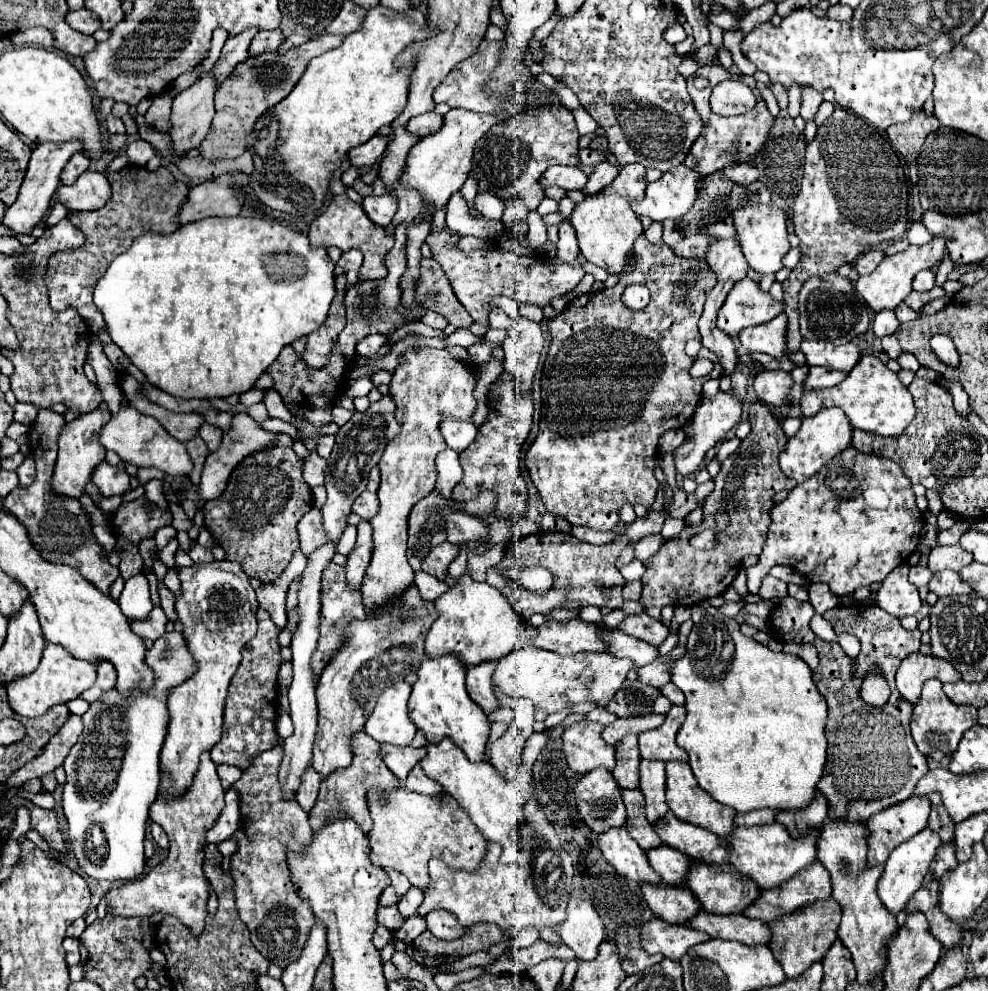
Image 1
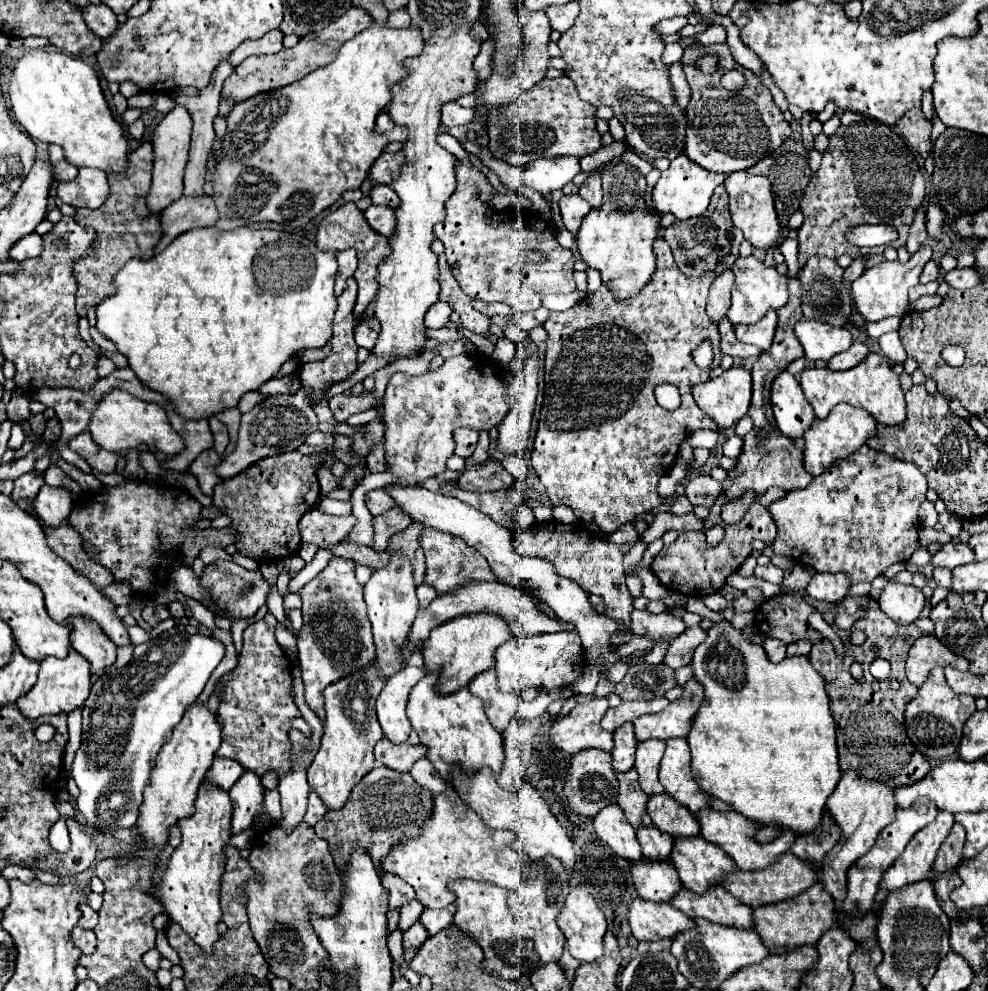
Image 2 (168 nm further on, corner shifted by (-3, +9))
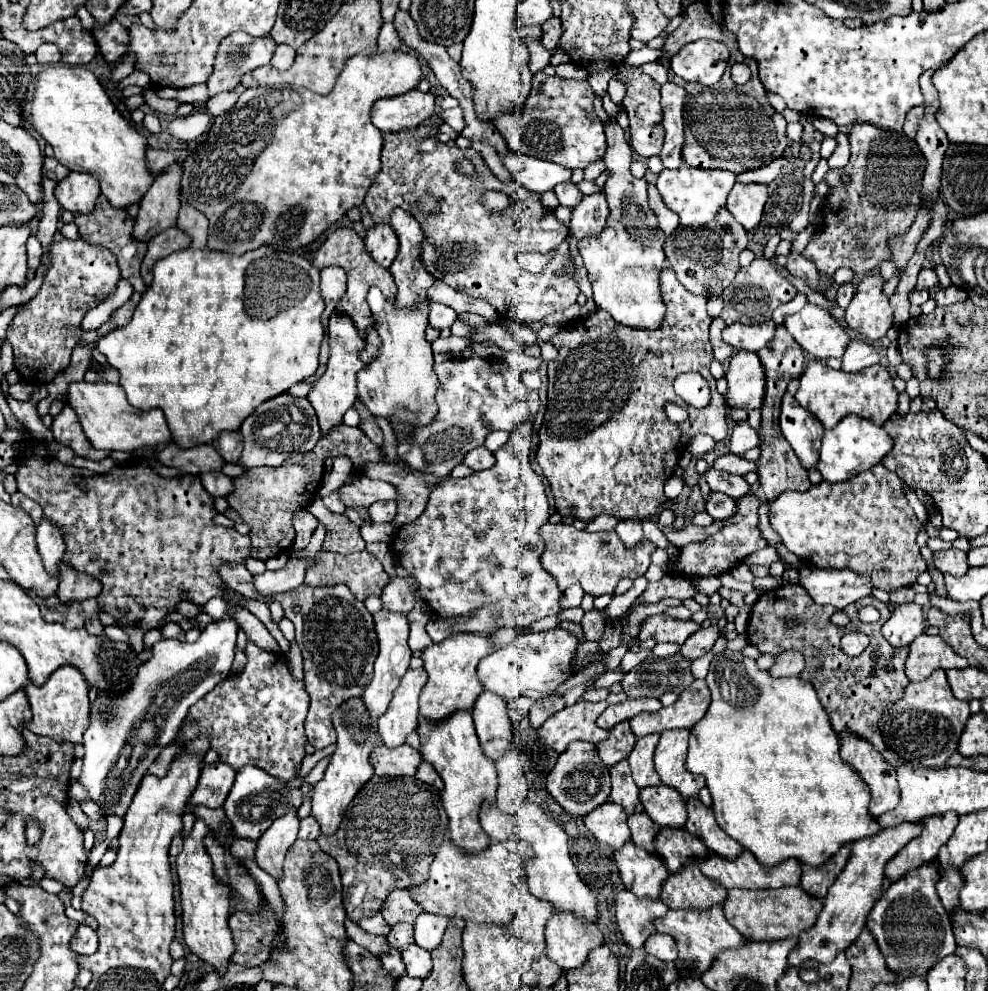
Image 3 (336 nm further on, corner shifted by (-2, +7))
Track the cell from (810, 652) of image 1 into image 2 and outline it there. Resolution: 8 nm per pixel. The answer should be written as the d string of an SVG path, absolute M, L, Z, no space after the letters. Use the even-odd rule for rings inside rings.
M796 641L796 643L790 643L788 645L788 657L794 657L794 655L808 655L810 653L810 647L812 643L810 641Z

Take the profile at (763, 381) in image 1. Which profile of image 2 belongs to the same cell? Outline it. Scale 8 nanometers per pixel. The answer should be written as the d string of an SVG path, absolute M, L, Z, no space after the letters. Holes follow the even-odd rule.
M782 371L772 383L772 409L780 431L790 439L802 437L816 419L810 403L804 399L800 383L788 371Z

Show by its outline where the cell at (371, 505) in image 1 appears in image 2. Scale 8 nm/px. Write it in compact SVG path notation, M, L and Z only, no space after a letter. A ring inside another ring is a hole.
M374 489L374 491L370 491L366 495L366 507L368 507L368 511L372 515L382 515L384 511L392 509L394 505L396 503L392 501L392 497L386 491L382 491L382 489Z

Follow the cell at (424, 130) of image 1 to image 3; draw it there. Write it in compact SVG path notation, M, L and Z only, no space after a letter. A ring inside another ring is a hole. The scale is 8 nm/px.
M455 107L455 109L447 109L439 113L439 119L447 125L451 125L455 131L463 131L465 129L465 119L463 119L463 109Z

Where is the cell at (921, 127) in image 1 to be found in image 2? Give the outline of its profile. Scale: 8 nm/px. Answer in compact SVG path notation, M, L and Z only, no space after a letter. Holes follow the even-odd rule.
M912 109L906 111L904 117L896 123L896 129L902 133L902 137L908 141L908 145L922 157L926 159L930 153L930 131L932 123L924 117L922 109Z

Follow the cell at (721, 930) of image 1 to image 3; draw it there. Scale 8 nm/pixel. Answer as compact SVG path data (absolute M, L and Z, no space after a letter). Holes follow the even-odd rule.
M691 863L687 869L681 869L679 873L671 873L671 877L667 877L667 885L663 885L661 901L669 909L707 911L713 905L725 905L727 889L703 877L697 863Z

